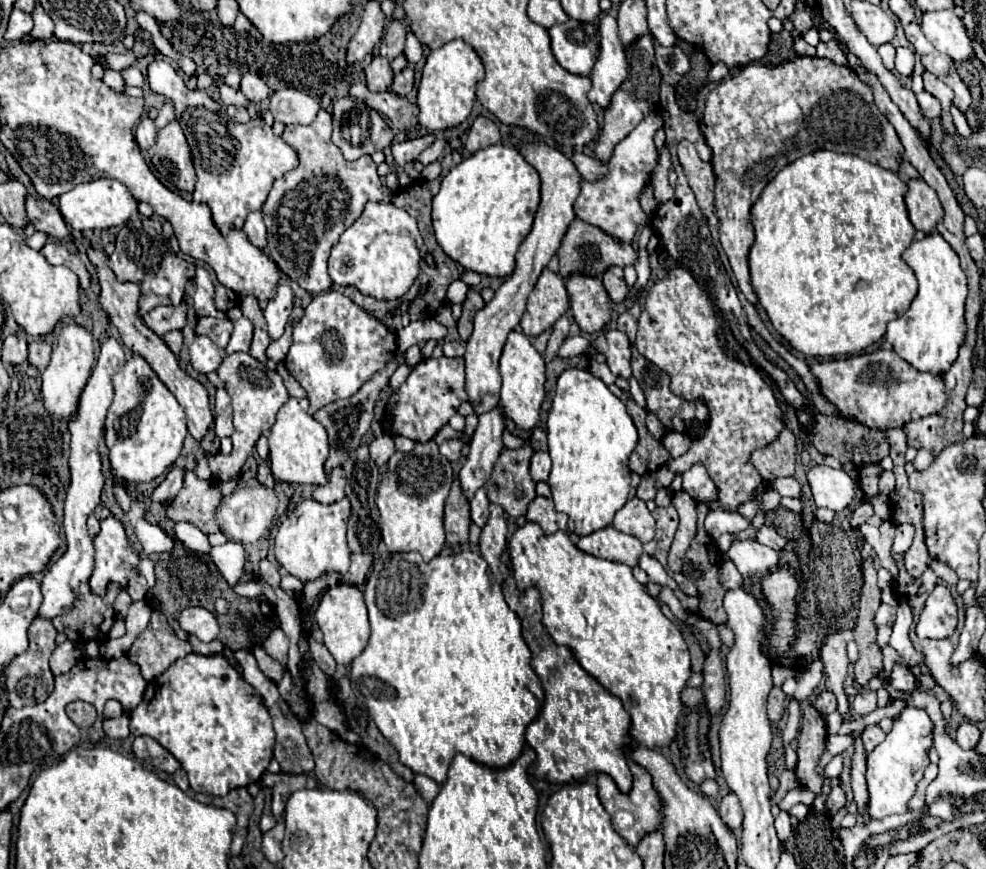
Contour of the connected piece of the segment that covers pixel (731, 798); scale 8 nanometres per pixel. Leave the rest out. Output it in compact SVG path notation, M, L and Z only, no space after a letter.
M731 792L727 794L723 800L721 800L721 806L719 806L719 814L721 814L721 820L733 830L741 830L741 824L743 824L743 812L741 812L741 804L737 800L737 796Z

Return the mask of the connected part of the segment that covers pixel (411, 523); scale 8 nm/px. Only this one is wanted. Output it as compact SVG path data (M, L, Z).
M433 440L421 444L407 454L395 452L387 470L383 472L375 504L381 512L379 528L385 546L391 552L419 552L425 562L433 560L445 546L443 532L443 506L453 482L453 470L445 456L439 454L439 448Z

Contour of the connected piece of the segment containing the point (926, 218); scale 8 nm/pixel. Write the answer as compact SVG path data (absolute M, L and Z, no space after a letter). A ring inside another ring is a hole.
M909 180L909 192L905 196L905 204L909 210L909 218L917 230L923 234L933 234L937 222L943 218L943 206L933 188L929 188L923 180Z

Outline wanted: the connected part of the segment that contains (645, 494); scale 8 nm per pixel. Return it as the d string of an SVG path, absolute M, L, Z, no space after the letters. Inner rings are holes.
M649 472L649 474L645 474L643 478L641 478L641 484L639 484L639 488L637 488L637 496L643 500L643 502L647 502L647 500L653 500L655 498L655 492L661 488L661 482L657 480L657 476L653 474L653 472Z

